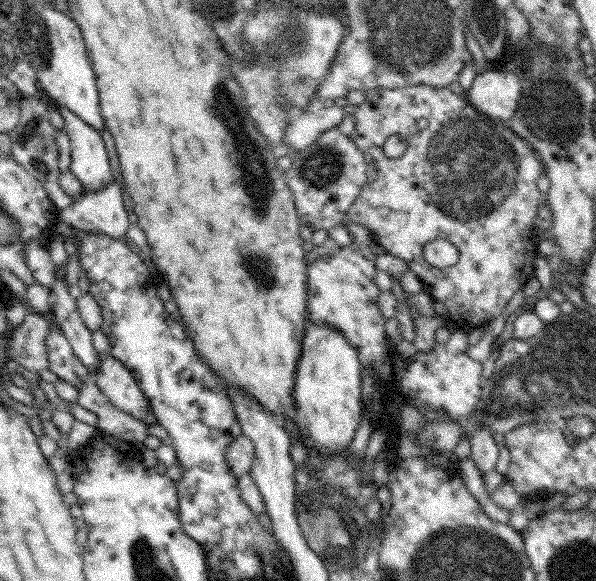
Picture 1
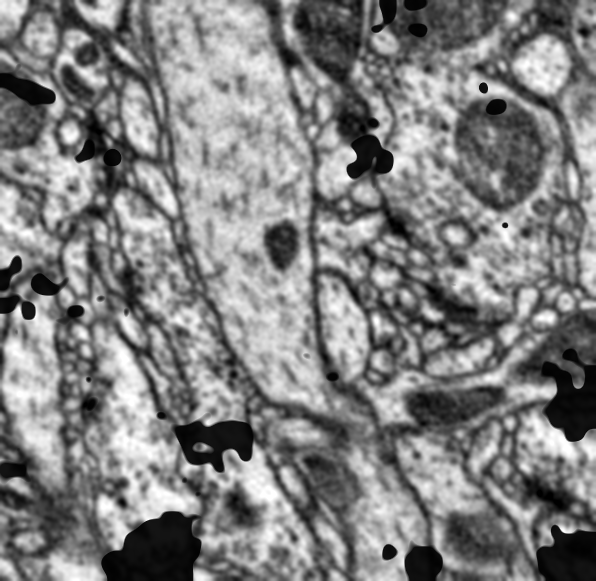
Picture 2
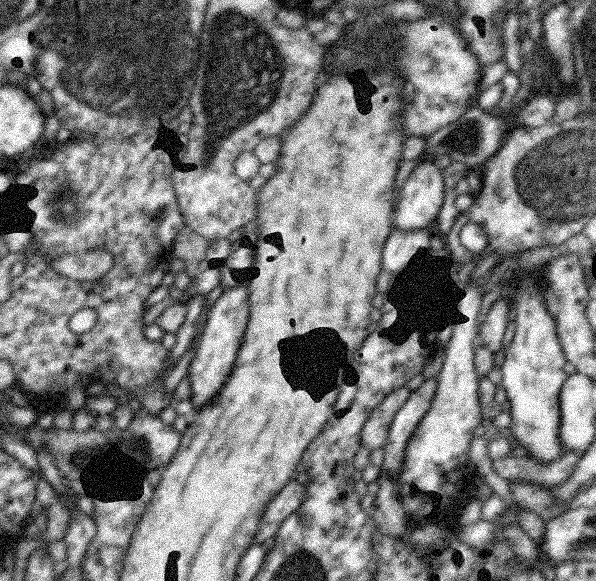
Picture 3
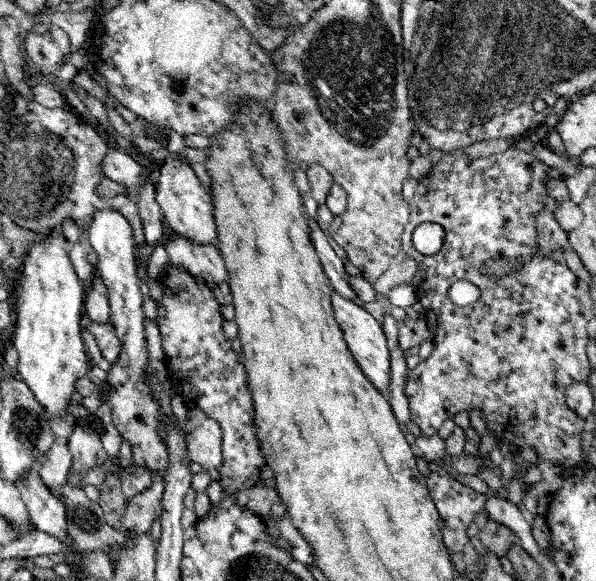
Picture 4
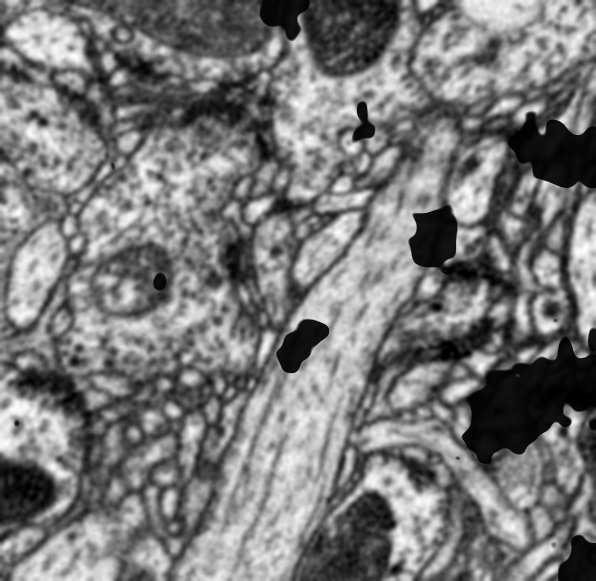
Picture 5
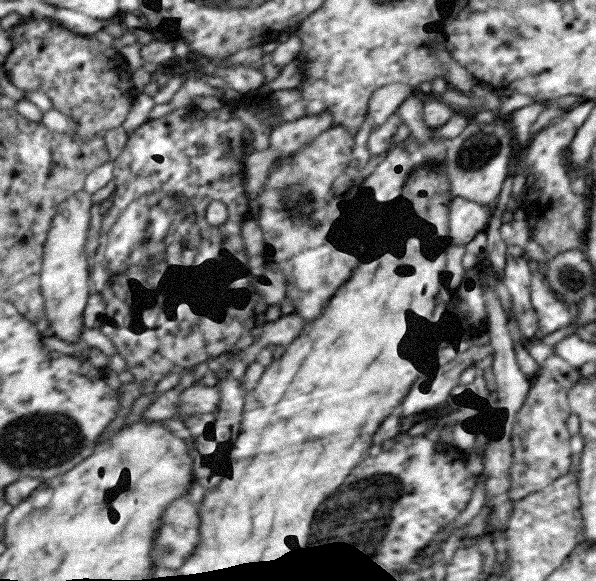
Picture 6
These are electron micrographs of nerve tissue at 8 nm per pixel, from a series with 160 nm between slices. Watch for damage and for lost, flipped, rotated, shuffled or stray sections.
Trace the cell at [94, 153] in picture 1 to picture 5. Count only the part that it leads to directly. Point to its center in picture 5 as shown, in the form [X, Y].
[471, 185]

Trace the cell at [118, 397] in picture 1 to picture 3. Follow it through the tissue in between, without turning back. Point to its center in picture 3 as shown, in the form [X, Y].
[376, 431]

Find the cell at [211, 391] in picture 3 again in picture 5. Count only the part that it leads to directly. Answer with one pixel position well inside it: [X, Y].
[319, 252]

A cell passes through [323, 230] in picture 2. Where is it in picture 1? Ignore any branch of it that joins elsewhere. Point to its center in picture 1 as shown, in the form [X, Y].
[340, 294]

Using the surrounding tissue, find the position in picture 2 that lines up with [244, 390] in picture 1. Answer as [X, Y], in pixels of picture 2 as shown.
[261, 354]

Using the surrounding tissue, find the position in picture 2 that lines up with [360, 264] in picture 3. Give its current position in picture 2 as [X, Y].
[200, 228]

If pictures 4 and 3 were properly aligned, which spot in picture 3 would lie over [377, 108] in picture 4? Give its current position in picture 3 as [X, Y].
[222, 91]

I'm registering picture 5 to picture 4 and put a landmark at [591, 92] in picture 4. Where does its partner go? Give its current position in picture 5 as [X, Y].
[72, 16]

